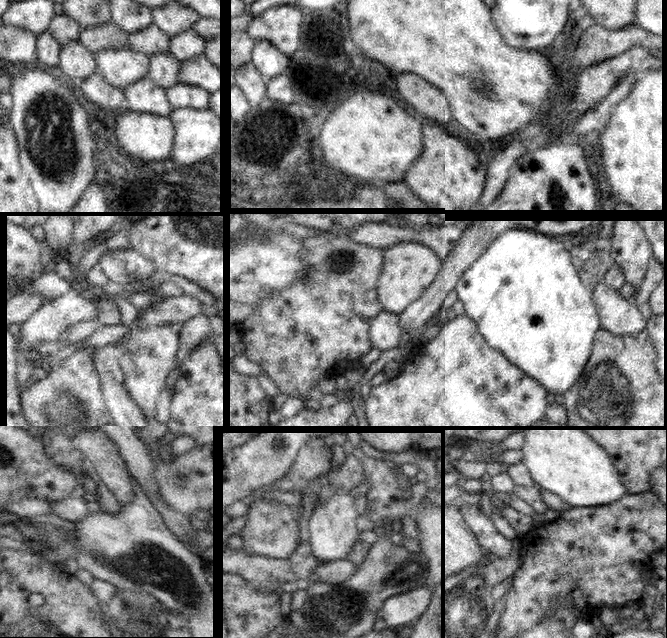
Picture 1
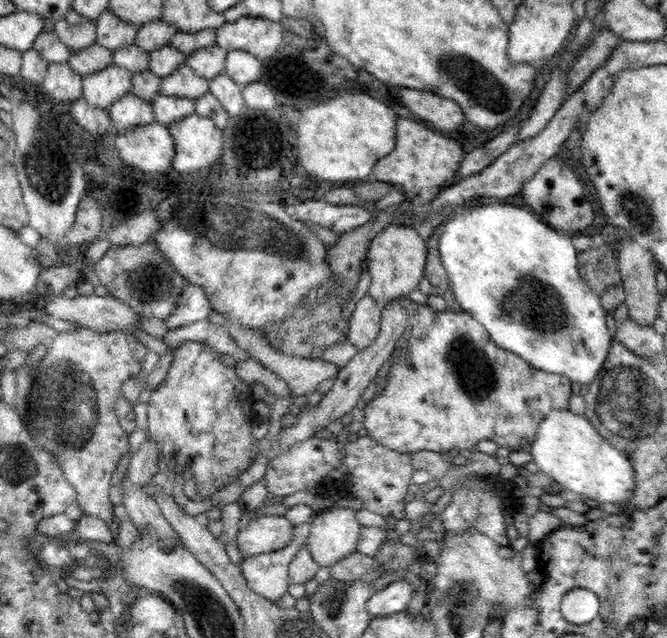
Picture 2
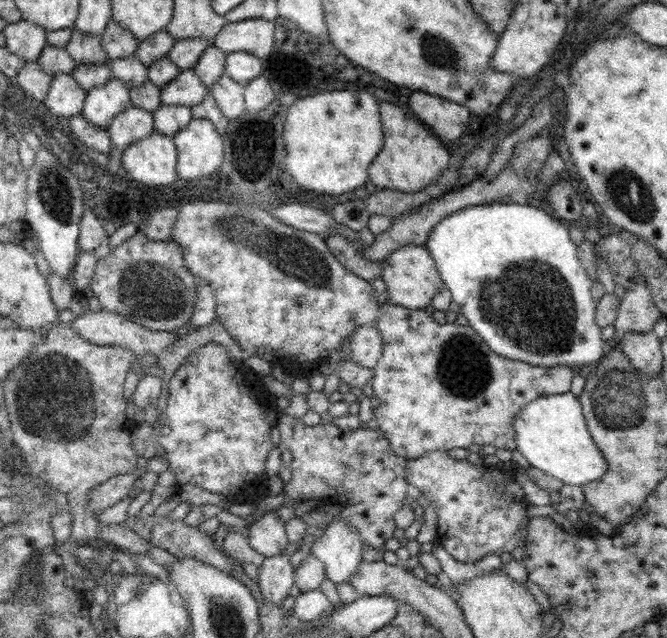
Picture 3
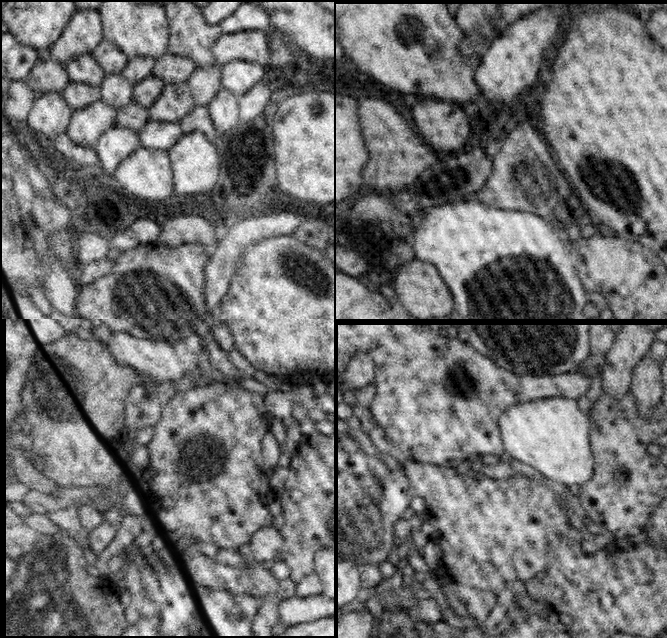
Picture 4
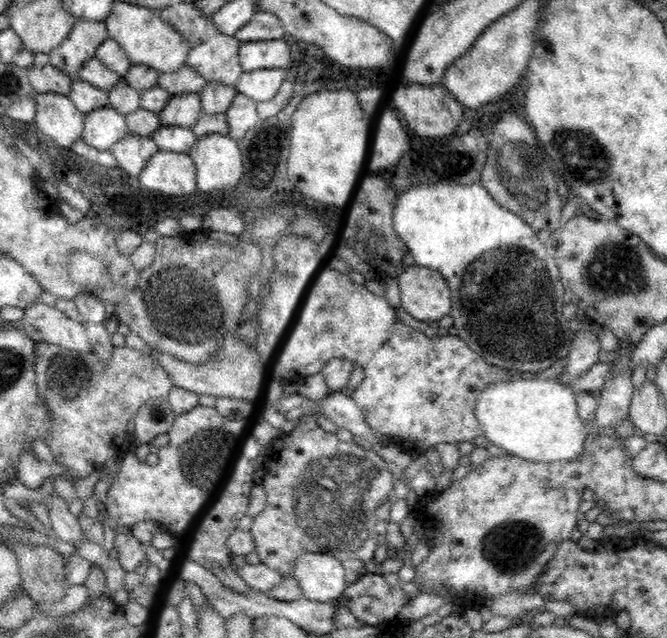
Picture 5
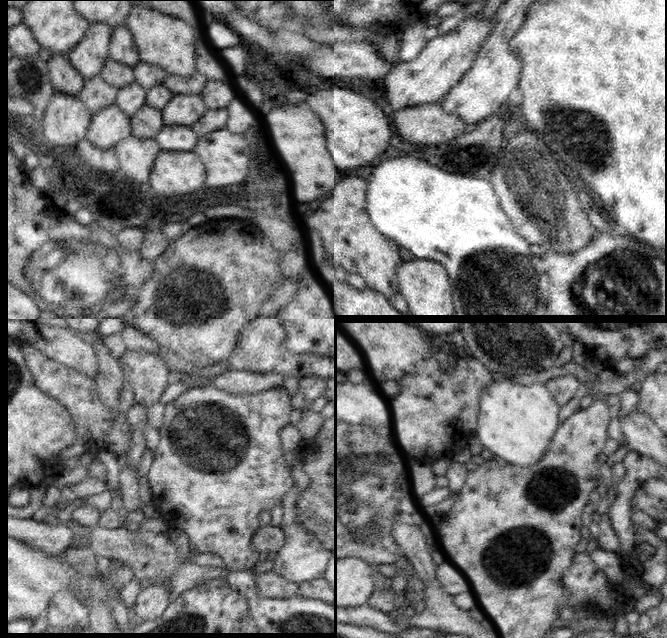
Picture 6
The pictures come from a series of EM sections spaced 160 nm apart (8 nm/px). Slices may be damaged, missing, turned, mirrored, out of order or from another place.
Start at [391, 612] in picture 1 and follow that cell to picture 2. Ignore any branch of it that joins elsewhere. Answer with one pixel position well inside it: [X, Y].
[393, 599]

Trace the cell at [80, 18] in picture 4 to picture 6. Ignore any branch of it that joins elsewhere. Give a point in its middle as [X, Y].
[90, 58]

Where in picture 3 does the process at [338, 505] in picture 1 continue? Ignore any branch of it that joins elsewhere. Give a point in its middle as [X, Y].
[339, 548]

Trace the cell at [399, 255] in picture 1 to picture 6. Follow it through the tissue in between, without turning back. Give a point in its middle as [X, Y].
[426, 287]

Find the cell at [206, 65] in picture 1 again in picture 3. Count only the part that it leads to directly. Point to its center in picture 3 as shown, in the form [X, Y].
[188, 90]

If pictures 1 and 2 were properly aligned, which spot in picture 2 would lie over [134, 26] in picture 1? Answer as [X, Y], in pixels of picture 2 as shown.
[120, 31]

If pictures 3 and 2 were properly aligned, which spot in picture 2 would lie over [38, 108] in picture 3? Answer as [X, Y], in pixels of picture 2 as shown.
[31, 106]

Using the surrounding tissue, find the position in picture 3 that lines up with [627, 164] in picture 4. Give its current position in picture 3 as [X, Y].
[627, 159]

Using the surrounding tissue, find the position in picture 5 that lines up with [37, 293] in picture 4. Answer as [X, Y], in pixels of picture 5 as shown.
[67, 286]

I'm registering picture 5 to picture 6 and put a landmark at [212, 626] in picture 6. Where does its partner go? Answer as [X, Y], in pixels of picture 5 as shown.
[177, 633]

